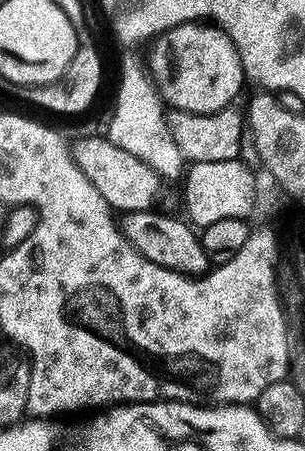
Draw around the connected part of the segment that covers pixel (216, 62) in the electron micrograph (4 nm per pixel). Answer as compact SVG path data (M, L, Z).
M214 27L212 32L195 32L195 52L179 52L179 56L187 60L187 64L179 64L179 68L183 68L179 76L187 76L187 80L195 80L195 84L187 84L187 92L167 92L163 100L172 109L193 115L213 115L239 100L245 85L243 63L233 42L220 28Z

